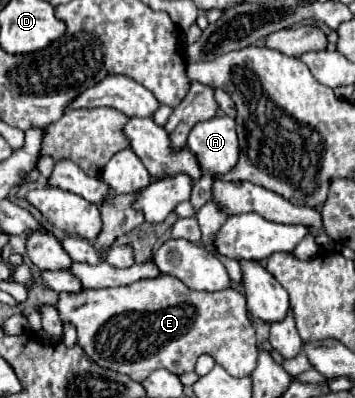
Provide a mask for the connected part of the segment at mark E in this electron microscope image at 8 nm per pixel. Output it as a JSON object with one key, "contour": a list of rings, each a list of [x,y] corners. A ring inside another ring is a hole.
{"contour":[[[161,274],[157,278],[151,278],[151,280],[139,280],[131,286],[121,286],[121,288],[101,288],[101,290],[81,290],[77,294],[59,294],[59,302],[55,304],[57,310],[59,310],[59,316],[63,322],[71,322],[75,328],[77,328],[77,342],[81,344],[81,348],[85,350],[85,354],[95,360],[99,366],[103,368],[109,368],[109,370],[115,370],[115,372],[121,372],[121,374],[127,374],[131,376],[135,382],[143,382],[151,372],[159,370],[159,368],[165,368],[177,376],[185,374],[185,372],[193,372],[195,370],[195,362],[201,354],[209,354],[215,358],[217,364],[221,364],[231,376],[235,378],[243,378],[243,376],[249,376],[255,366],[257,366],[257,344],[255,344],[255,328],[249,320],[249,314],[247,314],[247,304],[245,304],[245,296],[233,288],[227,288],[227,290],[221,290],[221,292],[195,292],[195,290],[189,290],[181,280],[169,276],[169,274]]]}

